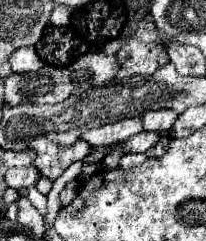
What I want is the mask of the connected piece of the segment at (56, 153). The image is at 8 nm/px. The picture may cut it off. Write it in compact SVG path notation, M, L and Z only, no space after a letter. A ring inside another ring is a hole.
M39 136L29 144L29 150L37 154L35 156L37 170L41 170L41 174L47 176L49 180L57 180L73 162L83 160L91 152L91 146L79 140L71 148L59 148L45 136Z

